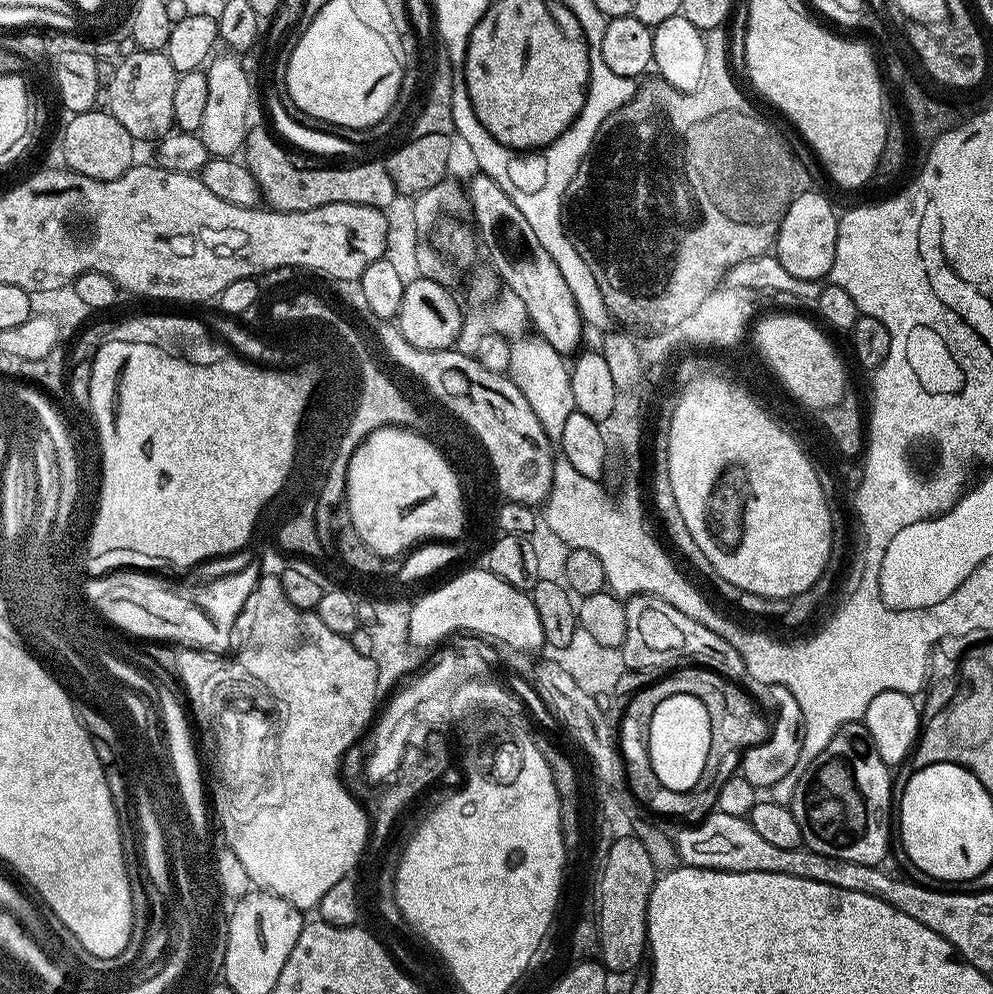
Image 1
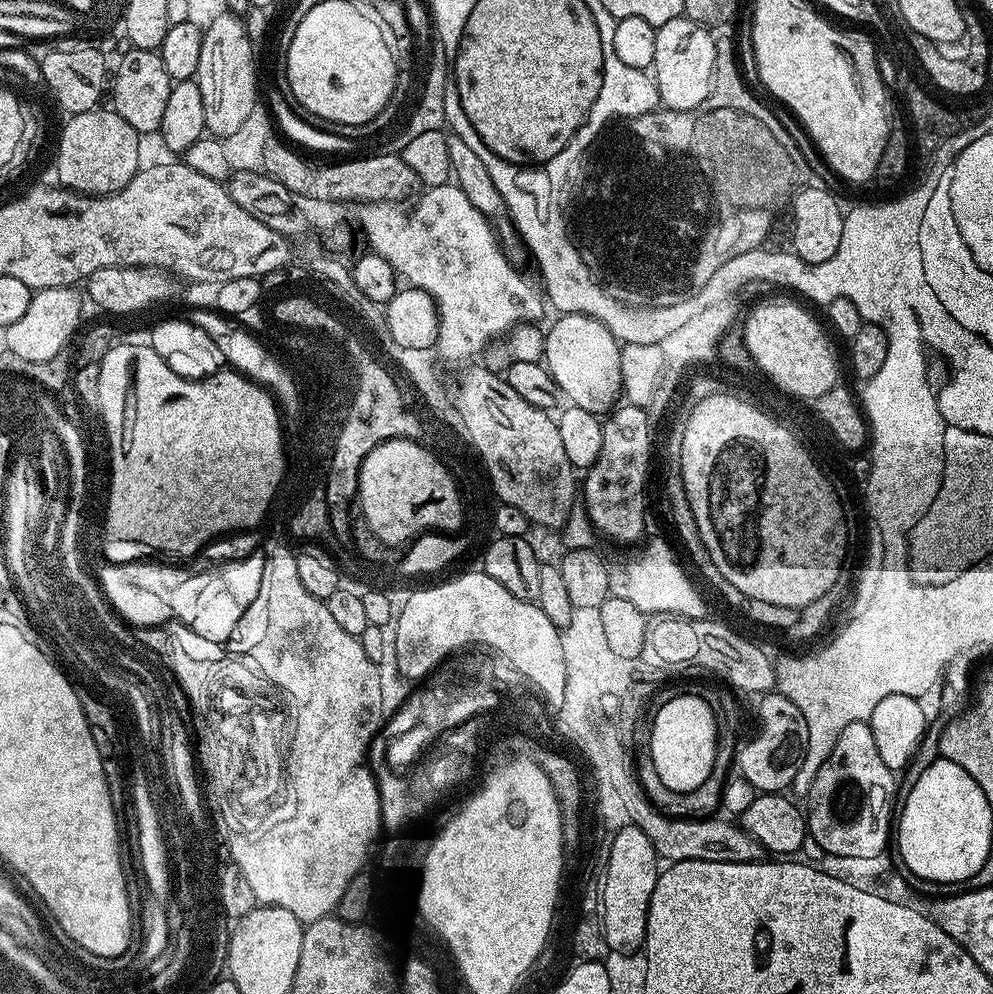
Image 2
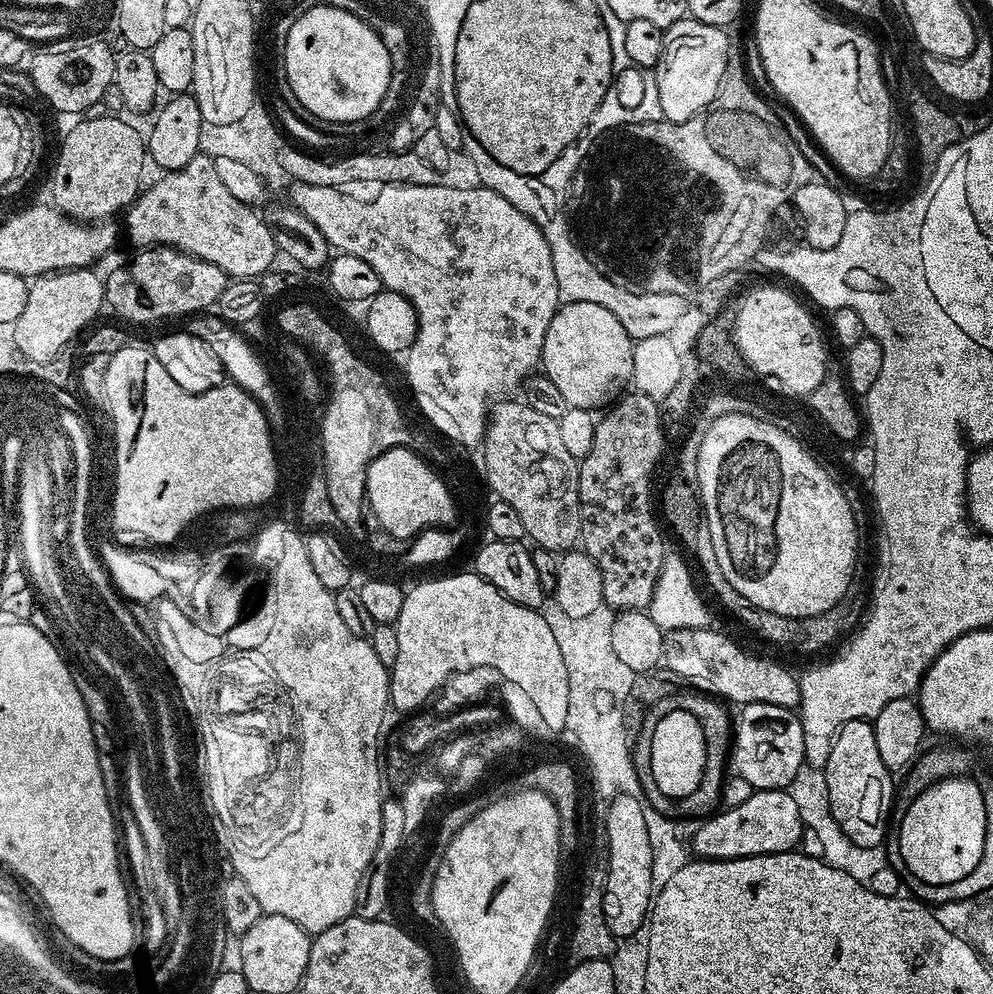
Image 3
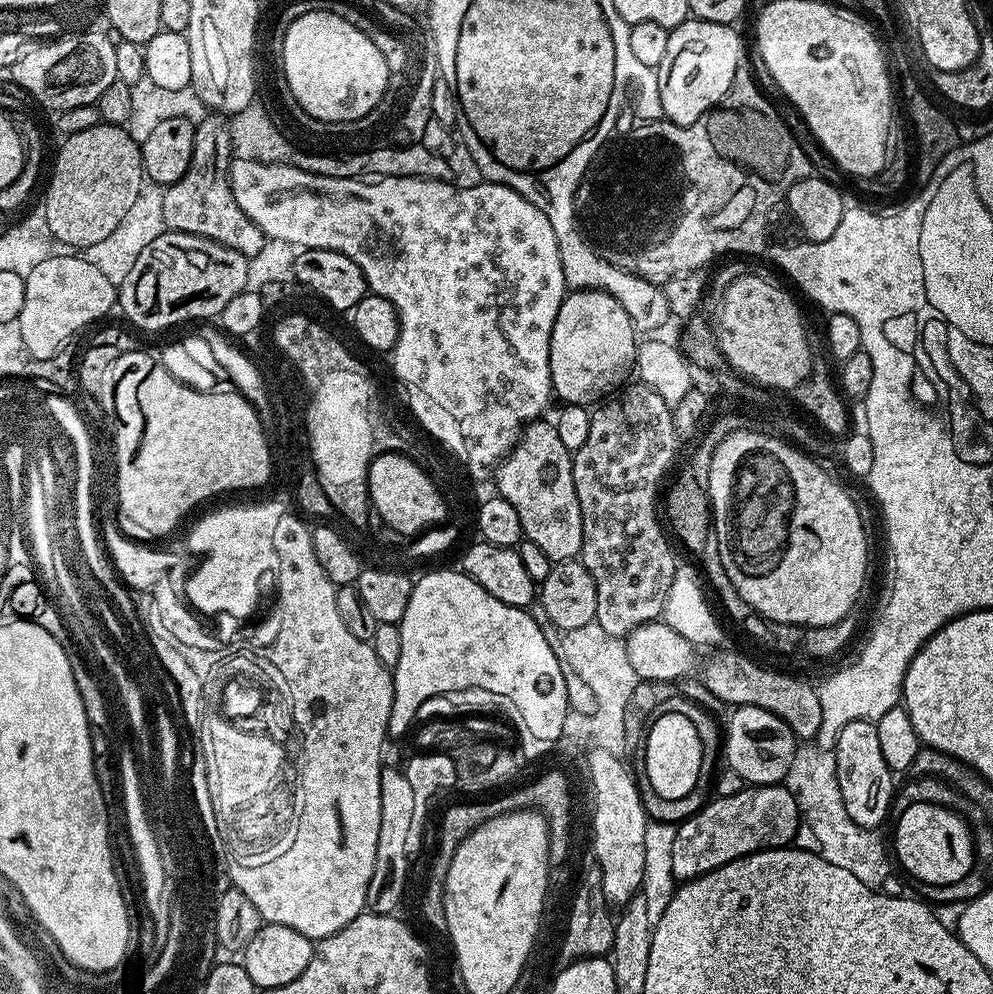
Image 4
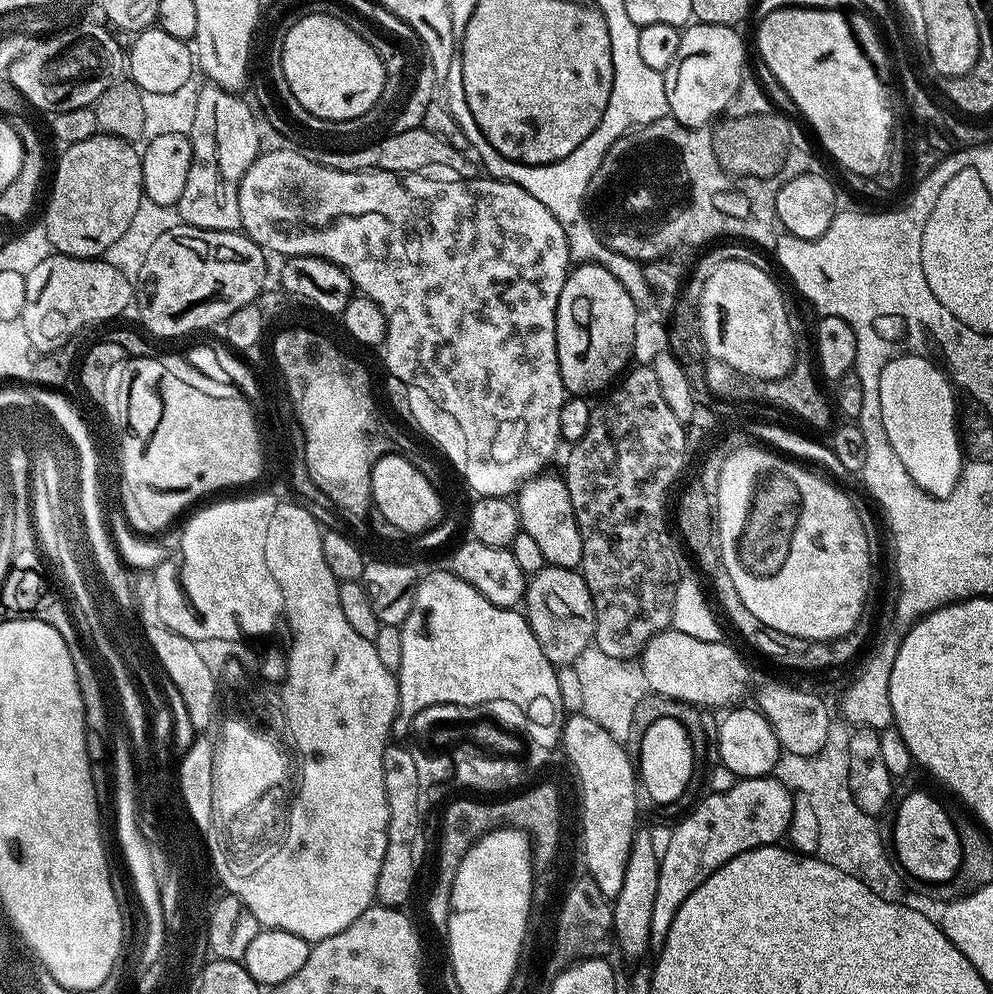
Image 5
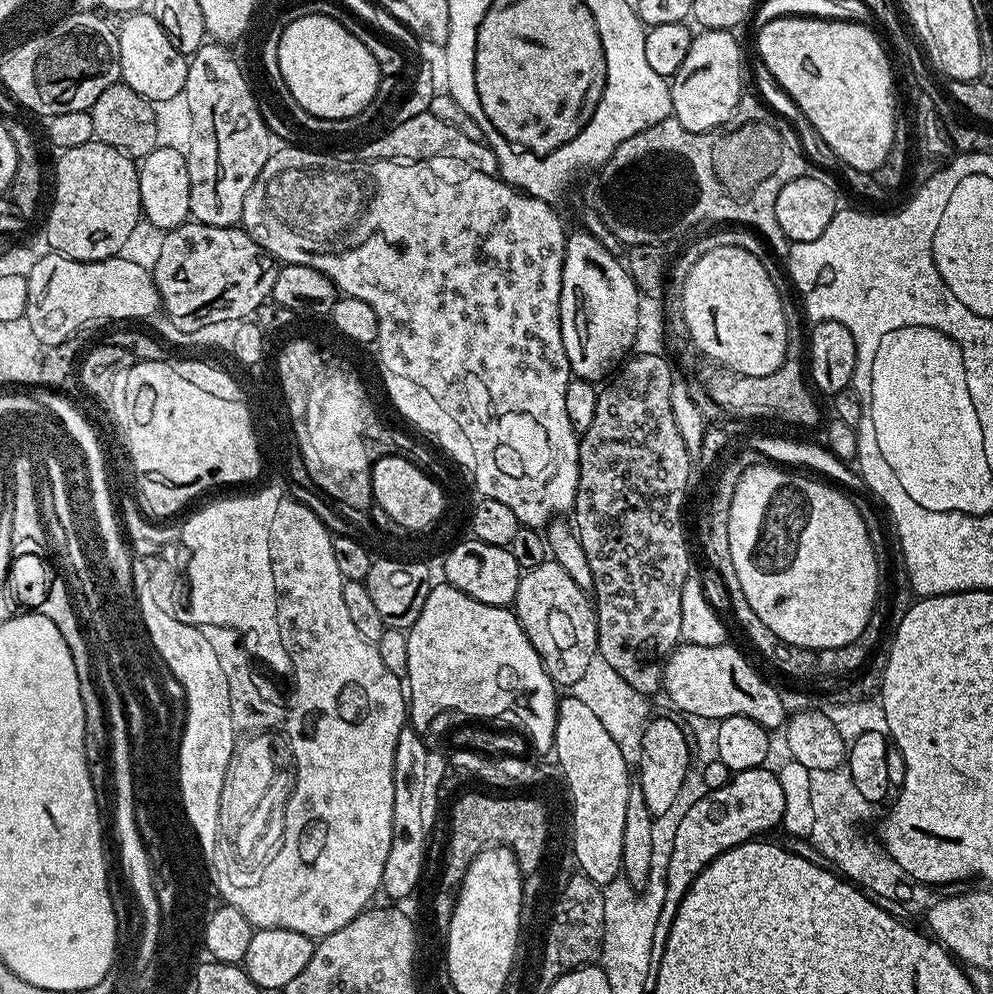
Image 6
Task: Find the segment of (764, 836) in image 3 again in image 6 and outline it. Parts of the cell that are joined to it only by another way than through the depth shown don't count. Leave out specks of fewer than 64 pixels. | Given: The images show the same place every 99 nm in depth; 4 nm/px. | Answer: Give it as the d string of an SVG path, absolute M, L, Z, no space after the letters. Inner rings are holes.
M768 766L735 773L726 782L726 786L718 786L703 794L705 796L701 800L694 801L685 810L684 817L676 824L676 833L671 833L670 836L674 842L674 854L668 867L668 889L652 947L652 963L656 966L662 962L666 938L670 934L670 926L674 922L678 906L696 875L726 850L763 837L763 832L768 832L771 828L779 829L783 811L786 810L782 785L777 773L772 768L768 769Z

